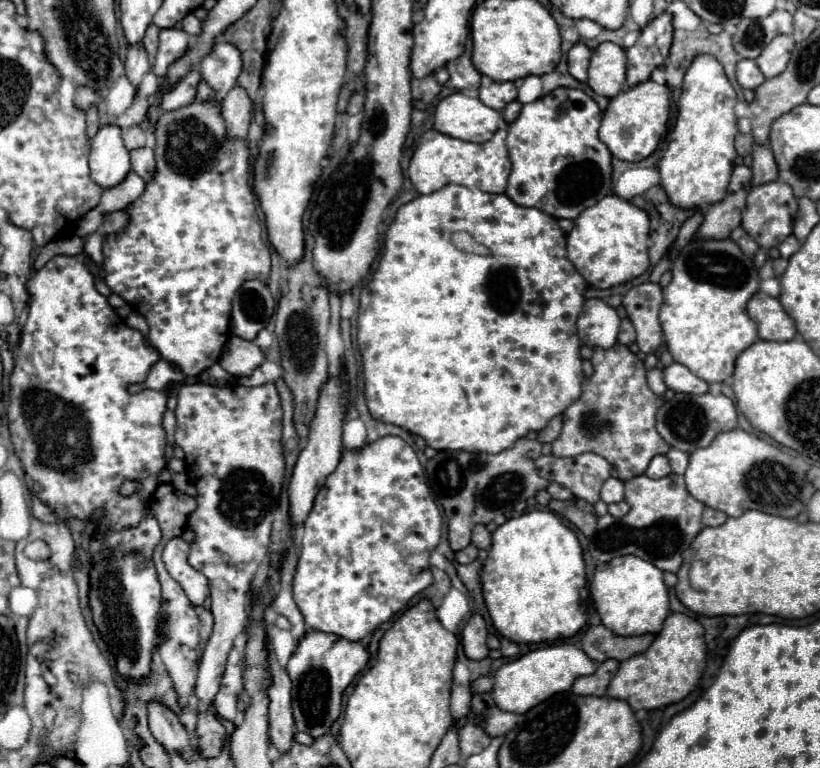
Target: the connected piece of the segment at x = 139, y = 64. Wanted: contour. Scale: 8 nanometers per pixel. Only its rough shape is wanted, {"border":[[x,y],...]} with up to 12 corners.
{"border":[[142,45],[128,47],[126,77],[140,87],[150,71]]}

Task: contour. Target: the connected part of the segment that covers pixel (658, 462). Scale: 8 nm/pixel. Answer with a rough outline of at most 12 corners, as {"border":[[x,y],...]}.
{"border":[[656,455],[646,475],[650,479],[670,475],[668,457]]}

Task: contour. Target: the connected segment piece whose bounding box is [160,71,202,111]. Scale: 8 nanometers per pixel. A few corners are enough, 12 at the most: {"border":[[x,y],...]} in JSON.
{"border":[[190,71],[172,91],[160,107],[174,111],[196,101],[202,73]]}

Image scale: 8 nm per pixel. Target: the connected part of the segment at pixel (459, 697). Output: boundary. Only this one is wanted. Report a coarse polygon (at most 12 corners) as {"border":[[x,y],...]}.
{"border":[[454,685],[450,711],[454,719],[470,707],[468,687]]}

